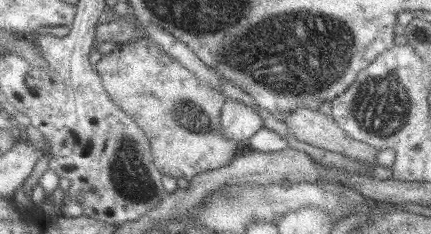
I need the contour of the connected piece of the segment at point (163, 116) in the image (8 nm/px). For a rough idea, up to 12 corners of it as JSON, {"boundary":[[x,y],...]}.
{"boundary":[[153,39],[100,59],[111,99],[189,182],[246,144],[224,136],[225,93]]}

